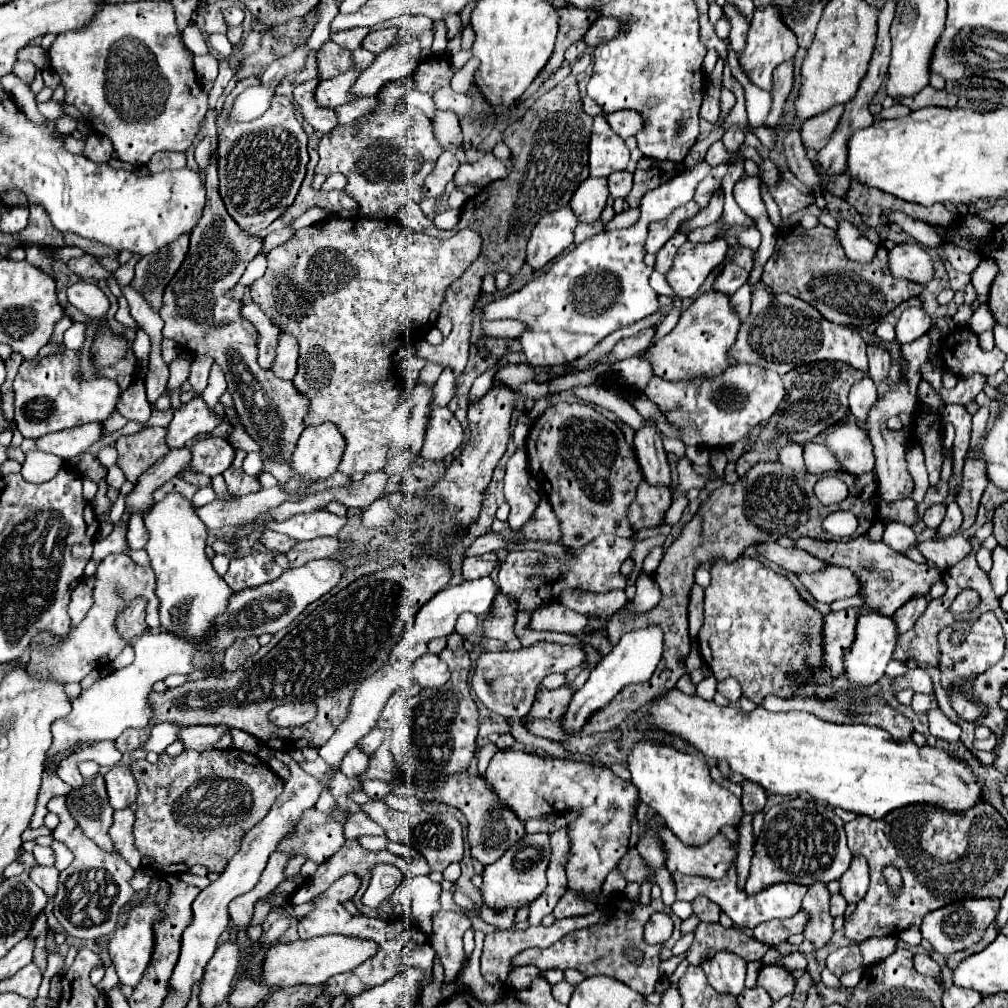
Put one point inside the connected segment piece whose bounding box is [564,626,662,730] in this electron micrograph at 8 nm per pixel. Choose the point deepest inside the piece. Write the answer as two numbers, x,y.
634,658

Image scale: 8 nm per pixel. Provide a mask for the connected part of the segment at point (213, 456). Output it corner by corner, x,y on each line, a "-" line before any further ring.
214,436
196,440
190,446
190,450
194,456
190,468
208,476
222,474
226,468
230,468
236,452
236,448
226,438
214,438

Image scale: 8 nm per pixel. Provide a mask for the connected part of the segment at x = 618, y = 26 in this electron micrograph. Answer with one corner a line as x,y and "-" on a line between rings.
598,18
590,30
586,32
584,36
584,42
590,44
590,46
598,46
598,44
604,44
606,40
612,40
614,36
620,36
622,32
626,32
626,26
624,22
620,20
614,20
614,18

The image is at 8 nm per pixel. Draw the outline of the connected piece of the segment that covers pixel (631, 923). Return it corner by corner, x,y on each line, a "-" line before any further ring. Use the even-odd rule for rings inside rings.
616,896
616,910
612,908
612,916
606,920
606,924
596,924
596,926
588,926
582,930
574,930
574,932
566,934
564,938
560,938
550,948
528,948
528,950
520,952
518,956
514,956
512,966
532,964
538,970
576,968
584,976
606,974
606,976
614,976
614,978
622,980
632,990
640,992
642,996
650,996
656,992
656,982
660,980
660,962
662,960
660,960
658,952
662,950
662,946
648,946
644,942
644,926
648,922
648,918
656,912
664,912
674,920
674,934
666,942
666,948
672,948
676,944
676,940
680,938
680,918
668,906
664,906
660,898
650,900
648,904
642,904
640,900
634,902
624,896
-
628,948
640,948
644,952
644,958
640,964
634,964
628,960
628,956
626,956

